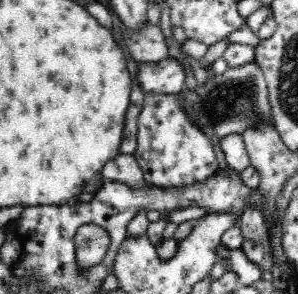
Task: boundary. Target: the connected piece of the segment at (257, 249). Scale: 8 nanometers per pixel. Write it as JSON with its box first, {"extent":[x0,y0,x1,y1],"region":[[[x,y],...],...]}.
{"extent":[239,209,267,269],"region":[[[246,209],[246,213],[242,215],[239,220],[240,228],[244,232],[244,245],[242,250],[250,256],[250,260],[258,262],[260,268],[264,269],[264,235],[266,235],[267,228],[262,214],[253,209]]]}

